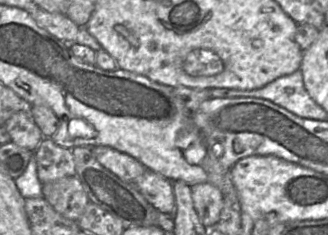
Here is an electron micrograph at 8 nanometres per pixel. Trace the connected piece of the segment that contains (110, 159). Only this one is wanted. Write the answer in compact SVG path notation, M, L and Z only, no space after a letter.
M94 146L92 152L103 167L126 182L135 183L135 180L147 170L134 157L108 146Z

